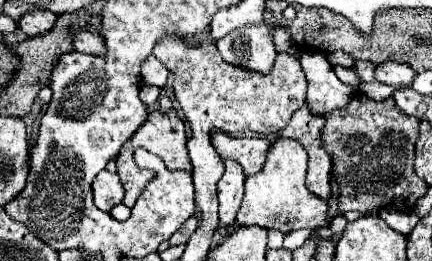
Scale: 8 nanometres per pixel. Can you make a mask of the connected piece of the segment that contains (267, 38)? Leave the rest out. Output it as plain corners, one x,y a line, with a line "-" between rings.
246,25
224,39
216,41
222,59
230,65
238,65
256,73
270,73
276,59
276,49
272,43
272,25

